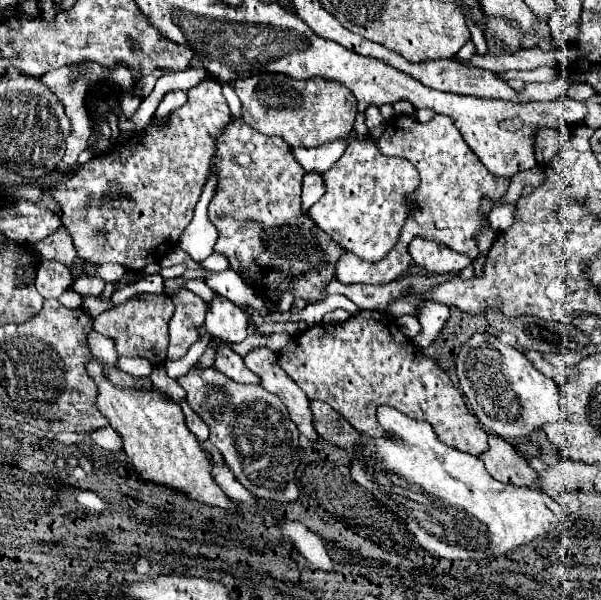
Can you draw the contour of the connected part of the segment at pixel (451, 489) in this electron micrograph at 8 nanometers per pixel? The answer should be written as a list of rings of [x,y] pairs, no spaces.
[[[379,406],[377,420],[389,432],[389,436],[363,436],[359,458],[351,466],[351,476],[369,492],[383,494],[389,500],[387,506],[397,510],[399,516],[407,520],[409,530],[427,552],[447,560],[481,560],[501,556],[517,546],[529,544],[531,540],[543,538],[561,528],[567,514],[563,506],[539,490],[515,488],[495,480],[489,476],[477,456],[463,454],[455,448],[449,448],[447,444],[441,444],[429,422],[417,422],[391,406]]]

